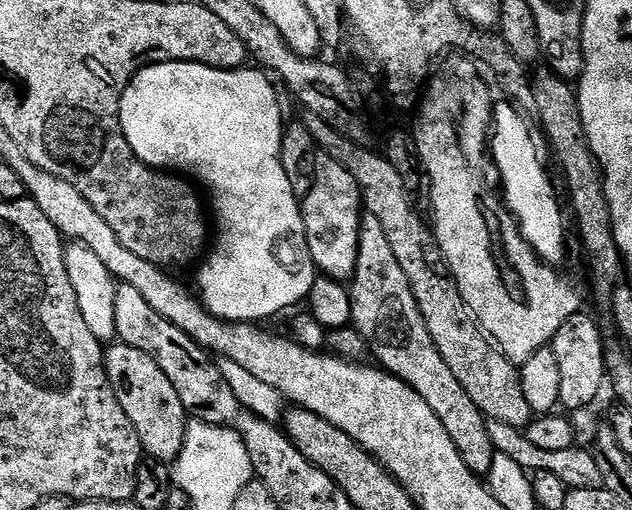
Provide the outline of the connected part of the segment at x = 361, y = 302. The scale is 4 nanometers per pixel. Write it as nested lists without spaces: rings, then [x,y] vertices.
[[[365,213],[361,219],[357,270],[347,288],[352,328],[365,340],[368,352],[371,357],[373,353],[377,360],[374,362],[423,395],[423,399],[427,399],[427,407],[435,411],[439,423],[443,423],[447,435],[451,435],[451,443],[459,447],[463,463],[467,463],[467,467],[475,474],[488,475],[495,450],[488,434],[487,418],[479,411],[479,407],[475,407],[475,399],[463,391],[463,383],[455,379],[451,367],[443,363],[443,355],[439,355],[439,347],[435,347],[431,331],[427,331],[419,303],[415,303],[415,295],[411,295],[407,274],[403,272],[403,267],[399,267],[379,219],[370,213]]]

